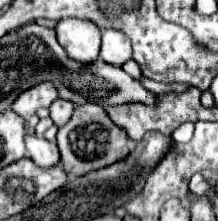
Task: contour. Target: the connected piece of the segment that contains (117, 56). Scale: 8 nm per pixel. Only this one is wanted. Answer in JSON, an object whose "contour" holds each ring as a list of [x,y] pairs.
{"contour":[[[106,29],[102,33],[102,49],[100,57],[110,65],[122,65],[132,57],[132,45],[130,39],[116,29]]]}

